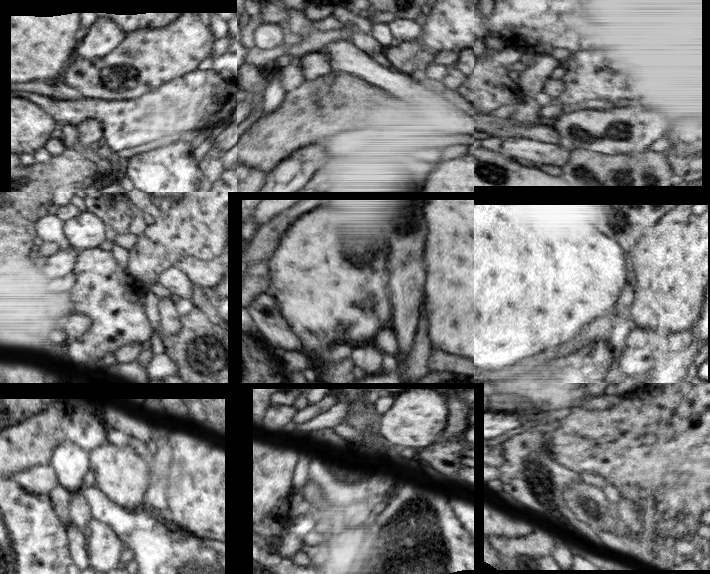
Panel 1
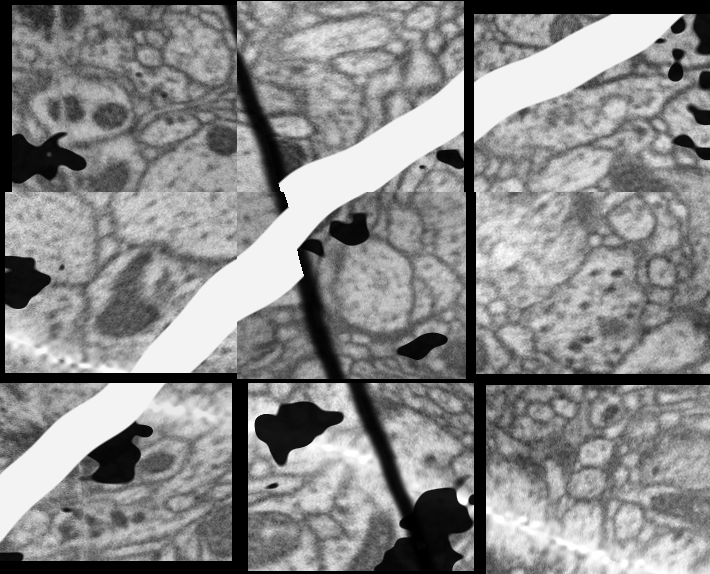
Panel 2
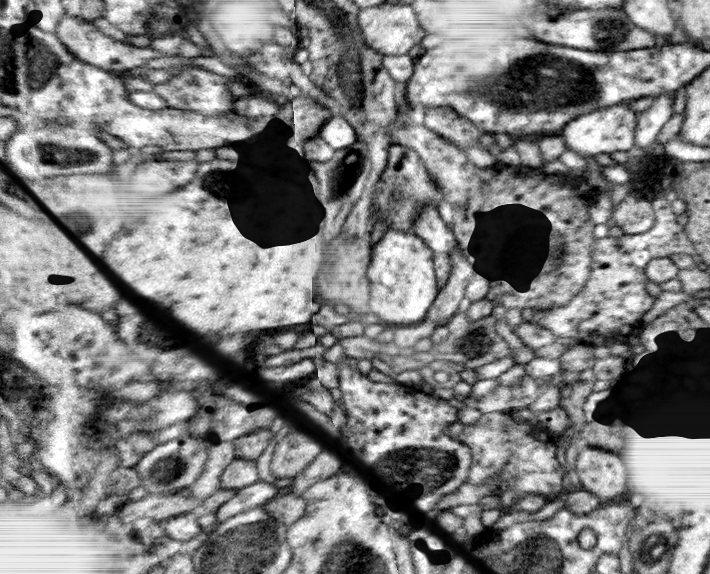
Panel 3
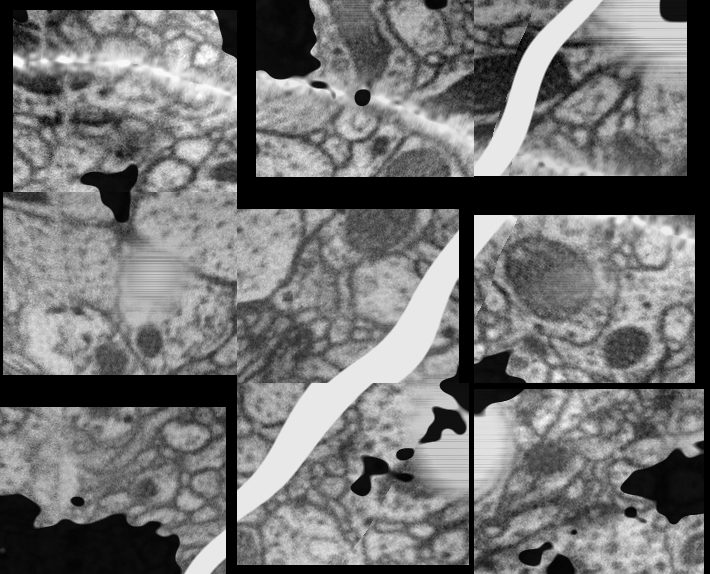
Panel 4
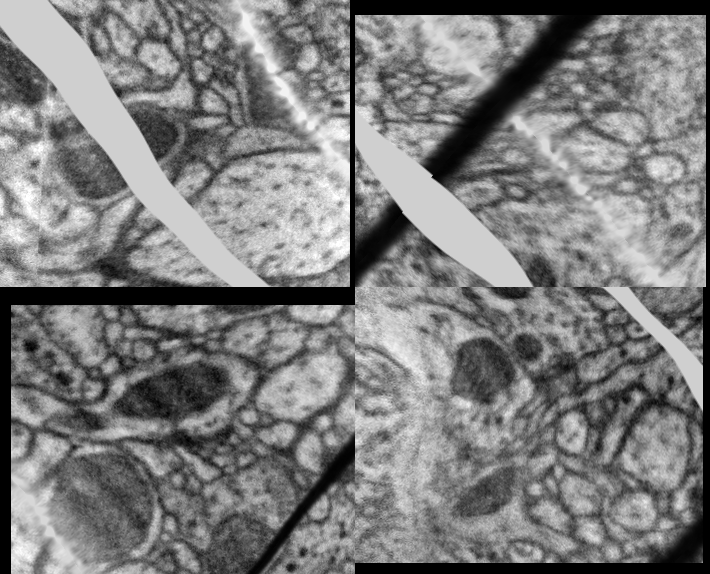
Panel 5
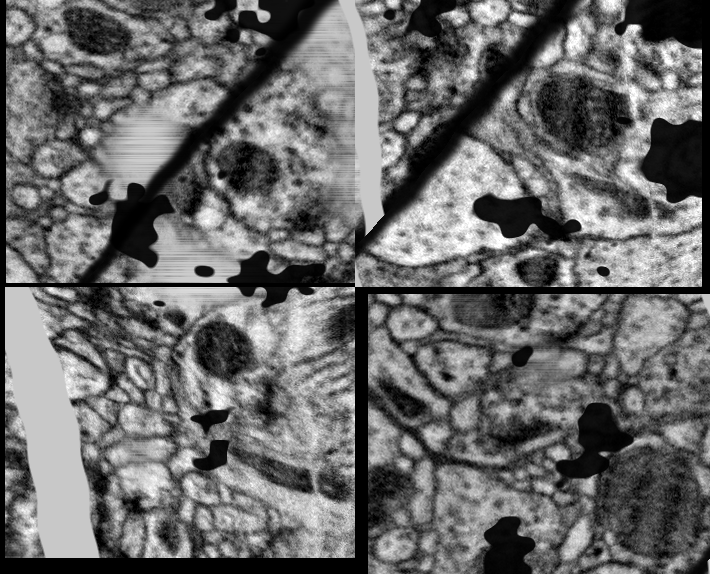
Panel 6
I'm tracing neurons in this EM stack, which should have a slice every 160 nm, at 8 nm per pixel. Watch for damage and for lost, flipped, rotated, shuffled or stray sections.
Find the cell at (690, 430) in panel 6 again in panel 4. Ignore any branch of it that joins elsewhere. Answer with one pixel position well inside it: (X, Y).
(368, 159)

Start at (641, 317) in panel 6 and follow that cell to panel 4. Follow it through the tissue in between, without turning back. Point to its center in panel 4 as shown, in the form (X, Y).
(424, 29)

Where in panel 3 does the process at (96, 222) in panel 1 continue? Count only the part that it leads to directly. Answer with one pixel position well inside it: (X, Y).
(635, 216)

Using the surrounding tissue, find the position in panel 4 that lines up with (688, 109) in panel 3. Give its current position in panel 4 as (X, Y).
(646, 94)

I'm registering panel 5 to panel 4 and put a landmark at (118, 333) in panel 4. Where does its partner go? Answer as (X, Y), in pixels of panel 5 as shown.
(474, 331)

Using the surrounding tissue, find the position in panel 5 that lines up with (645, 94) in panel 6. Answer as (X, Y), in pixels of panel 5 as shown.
(27, 147)

